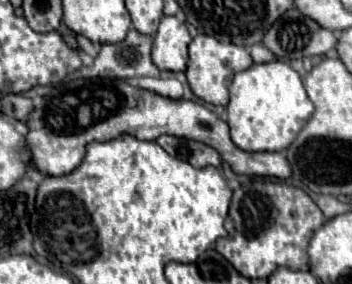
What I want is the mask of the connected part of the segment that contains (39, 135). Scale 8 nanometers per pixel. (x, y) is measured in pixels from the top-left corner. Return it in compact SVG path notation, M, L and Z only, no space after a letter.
M72 78L50 88L44 104L34 108L28 118L28 146L34 166L48 176L72 172L84 158L88 142L108 142L120 134L132 134L138 140L156 140L162 134L204 142L212 146L236 174L288 178L290 166L280 152L244 152L230 140L228 124L212 110L190 100L172 100L144 88L118 82L116 78Z

